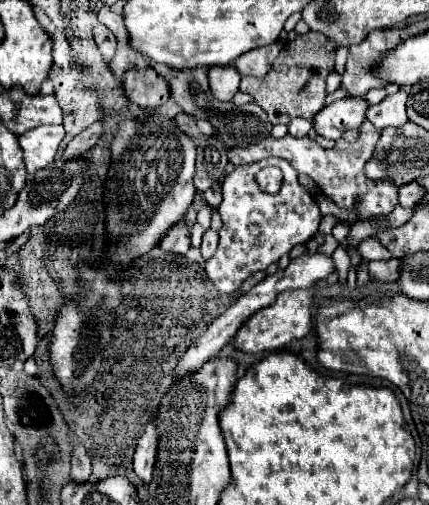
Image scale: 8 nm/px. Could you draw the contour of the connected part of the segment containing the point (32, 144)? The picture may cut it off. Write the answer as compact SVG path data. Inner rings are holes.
M42 125L20 135L18 143L24 151L24 163L28 173L48 167L54 161L56 149L62 139L64 139L62 125Z

